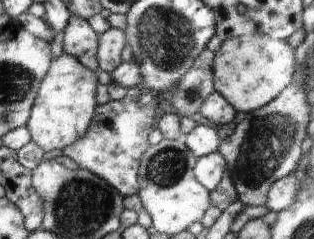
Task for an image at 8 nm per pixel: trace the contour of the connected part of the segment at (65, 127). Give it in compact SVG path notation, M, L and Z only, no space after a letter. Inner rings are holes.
M67 54L55 58L53 66L43 80L38 99L32 112L29 130L36 142L45 152L63 150L73 147L79 140L83 140L89 134L93 126L95 116L98 115L100 105L97 100L97 88L99 88L99 74L97 71L87 68L76 56Z

